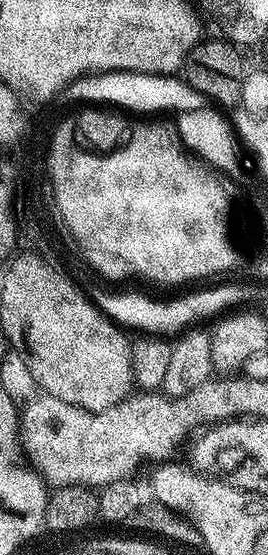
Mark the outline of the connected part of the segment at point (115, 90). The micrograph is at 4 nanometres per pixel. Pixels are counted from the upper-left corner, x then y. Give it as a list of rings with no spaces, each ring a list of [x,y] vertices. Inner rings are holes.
[[[105,72],[89,74],[73,81],[59,94],[60,100],[67,103],[85,101],[81,103],[105,104],[136,113],[139,115],[153,115],[155,111],[181,112],[183,110],[197,110],[207,103],[207,98],[191,87],[188,82],[177,75],[141,72]]]

